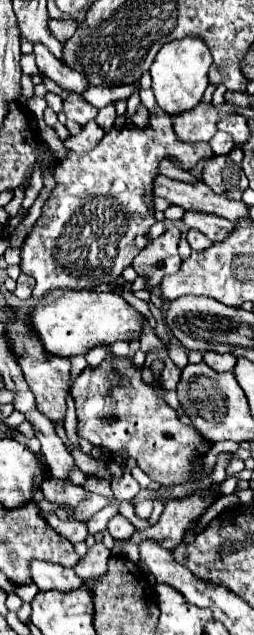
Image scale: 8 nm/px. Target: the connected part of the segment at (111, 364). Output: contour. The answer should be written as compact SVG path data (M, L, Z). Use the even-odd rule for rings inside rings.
M115 356L113 360L105 358L97 368L87 366L71 386L79 420L77 434L95 446L107 448L111 454L125 450L151 480L161 482L165 488L201 478L197 470L209 444L197 436L193 426L185 426L177 412L159 396L159 390L163 390L161 376L151 370L153 382L145 382L141 376L143 370L151 368L133 366L125 356ZM191 462L197 464L195 474L187 476Z

